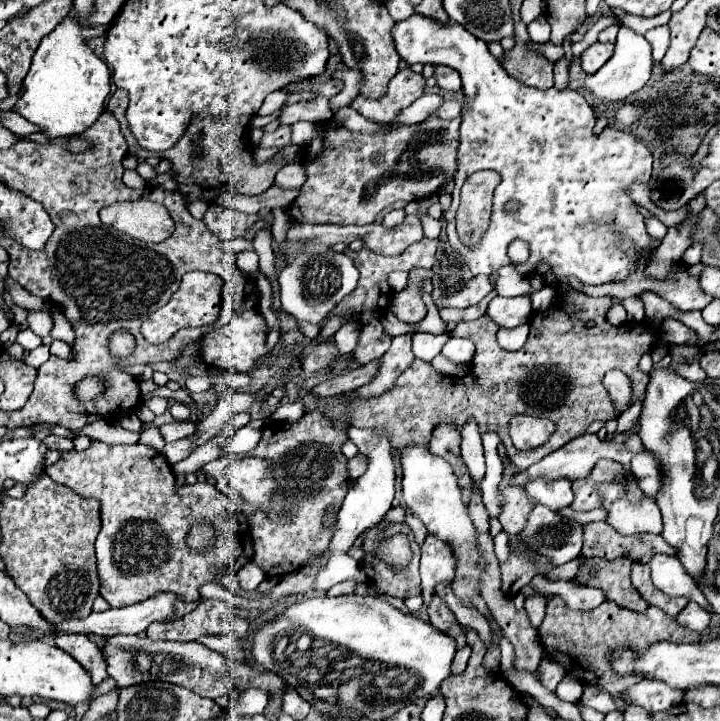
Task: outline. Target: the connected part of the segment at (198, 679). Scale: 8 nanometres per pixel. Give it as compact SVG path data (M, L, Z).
M117 634L105 640L101 654L107 662L107 674L117 682L119 688L141 684L141 682L171 682L193 690L203 698L231 696L245 688L259 688L265 692L283 692L285 682L277 674L265 674L249 664L235 664L223 654L199 644L199 642L169 642L169 640L149 640L139 636Z

